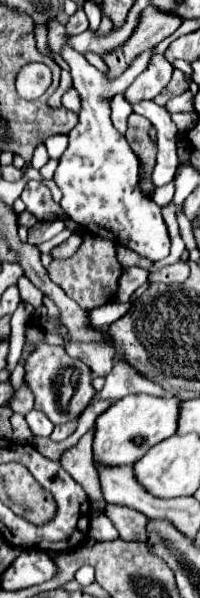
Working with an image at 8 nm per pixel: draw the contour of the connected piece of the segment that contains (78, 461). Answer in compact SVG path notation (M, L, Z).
M89 429L75 447L69 447L61 455L61 467L85 489L91 501L103 501L99 473L93 467L93 429Z

